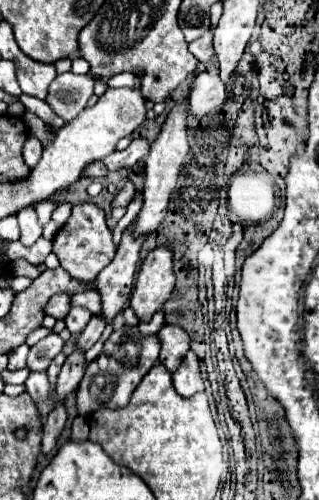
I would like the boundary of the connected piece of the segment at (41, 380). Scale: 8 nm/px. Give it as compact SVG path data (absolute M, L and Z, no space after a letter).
M32 372L24 386L34 402L42 402L42 398L48 398L48 394L50 394L50 384L46 378L46 372Z

